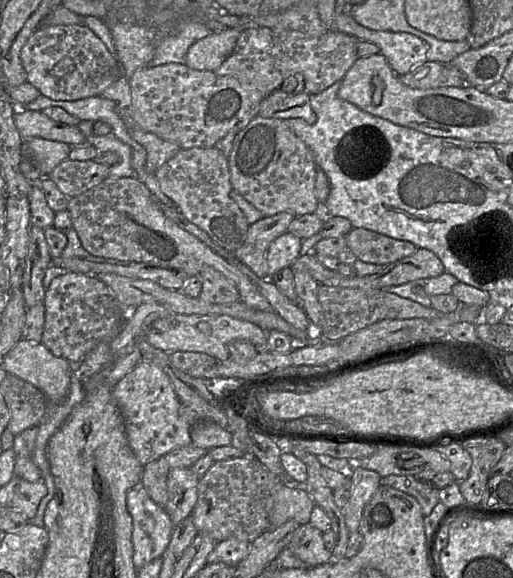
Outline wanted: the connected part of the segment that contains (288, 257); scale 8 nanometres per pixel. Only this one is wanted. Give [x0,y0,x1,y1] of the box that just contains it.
[265,231,301,279]

